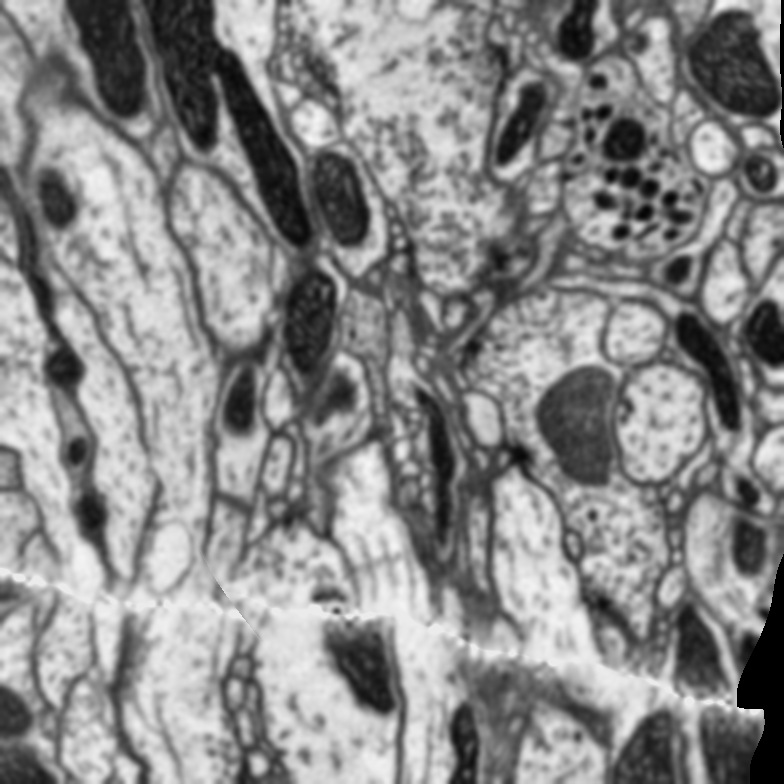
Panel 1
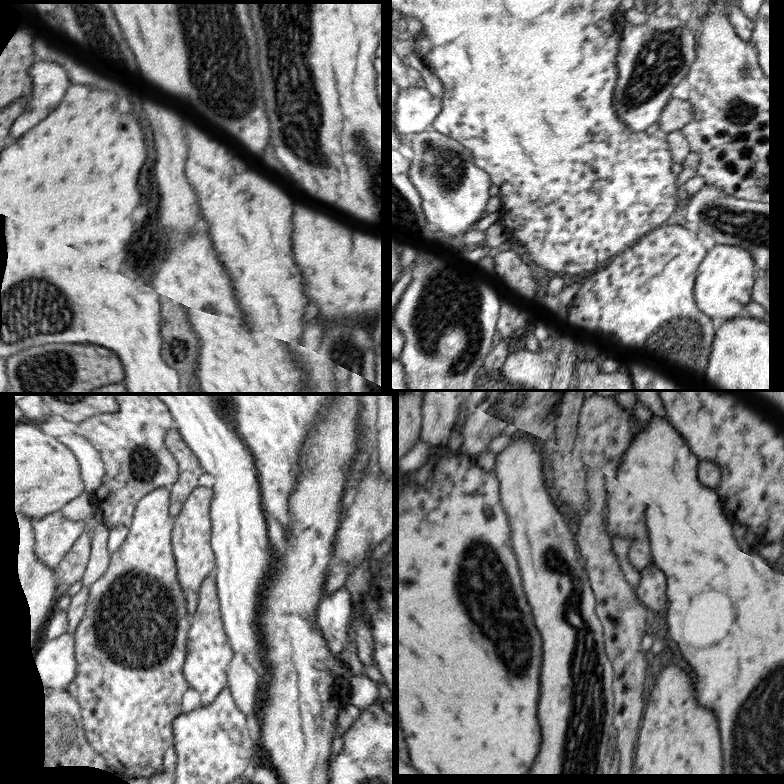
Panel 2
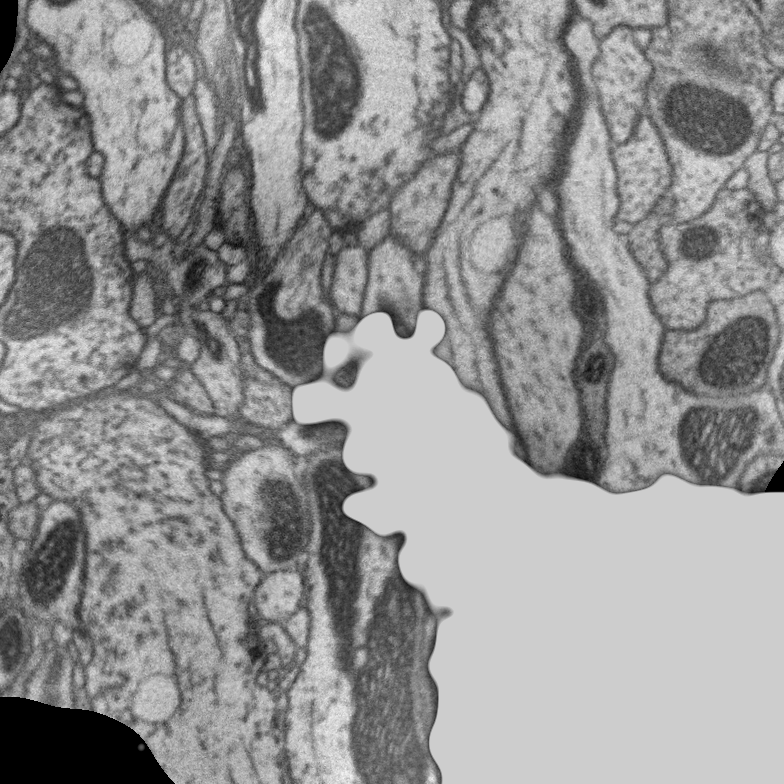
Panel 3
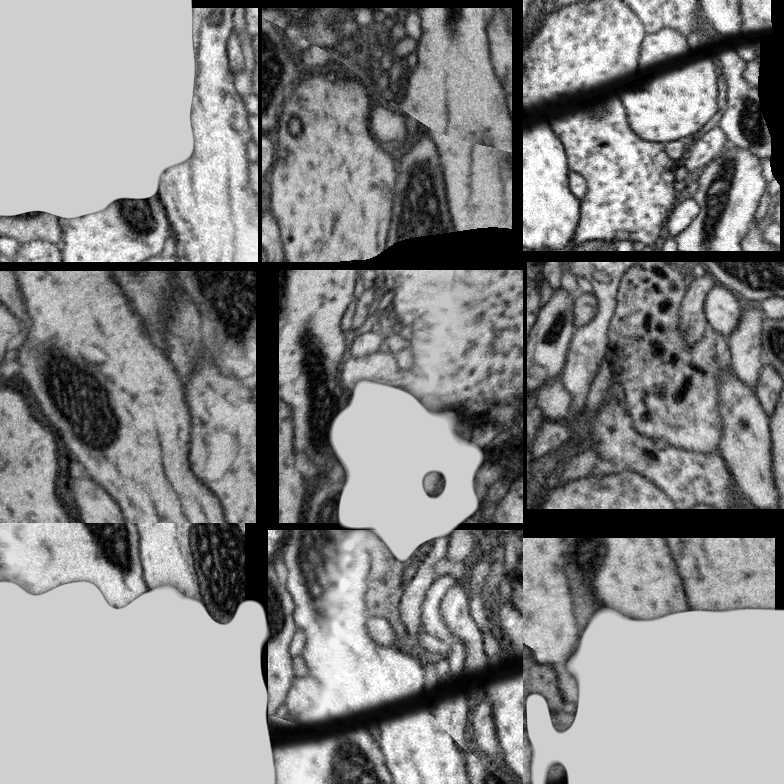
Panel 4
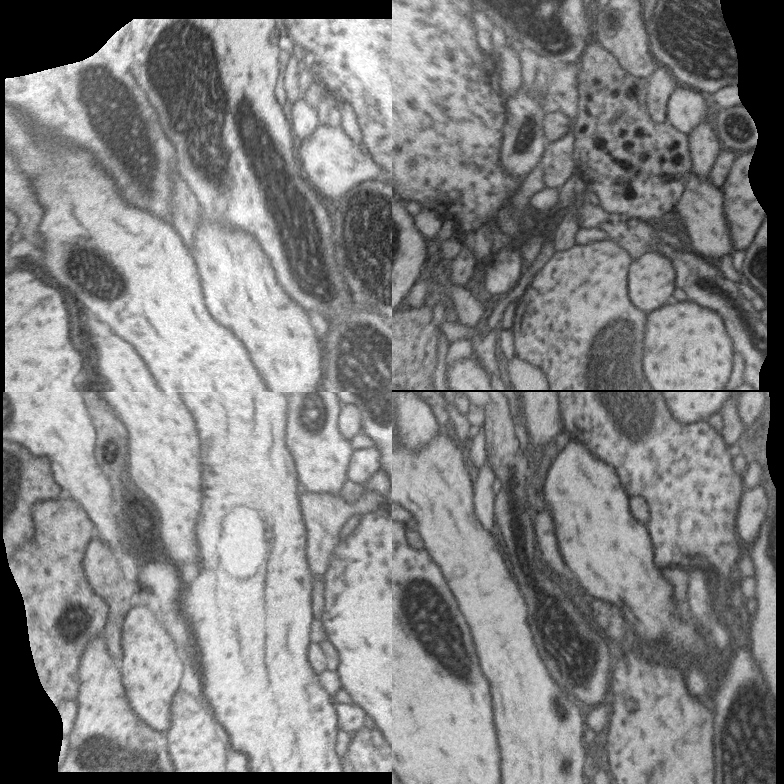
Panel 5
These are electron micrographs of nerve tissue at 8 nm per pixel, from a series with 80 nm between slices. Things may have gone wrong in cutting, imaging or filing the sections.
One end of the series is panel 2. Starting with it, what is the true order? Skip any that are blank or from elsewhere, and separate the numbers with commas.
2, 3, 1, 5, 4

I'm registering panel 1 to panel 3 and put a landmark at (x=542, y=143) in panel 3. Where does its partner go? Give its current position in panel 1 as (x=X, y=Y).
(x=158, y=661)

